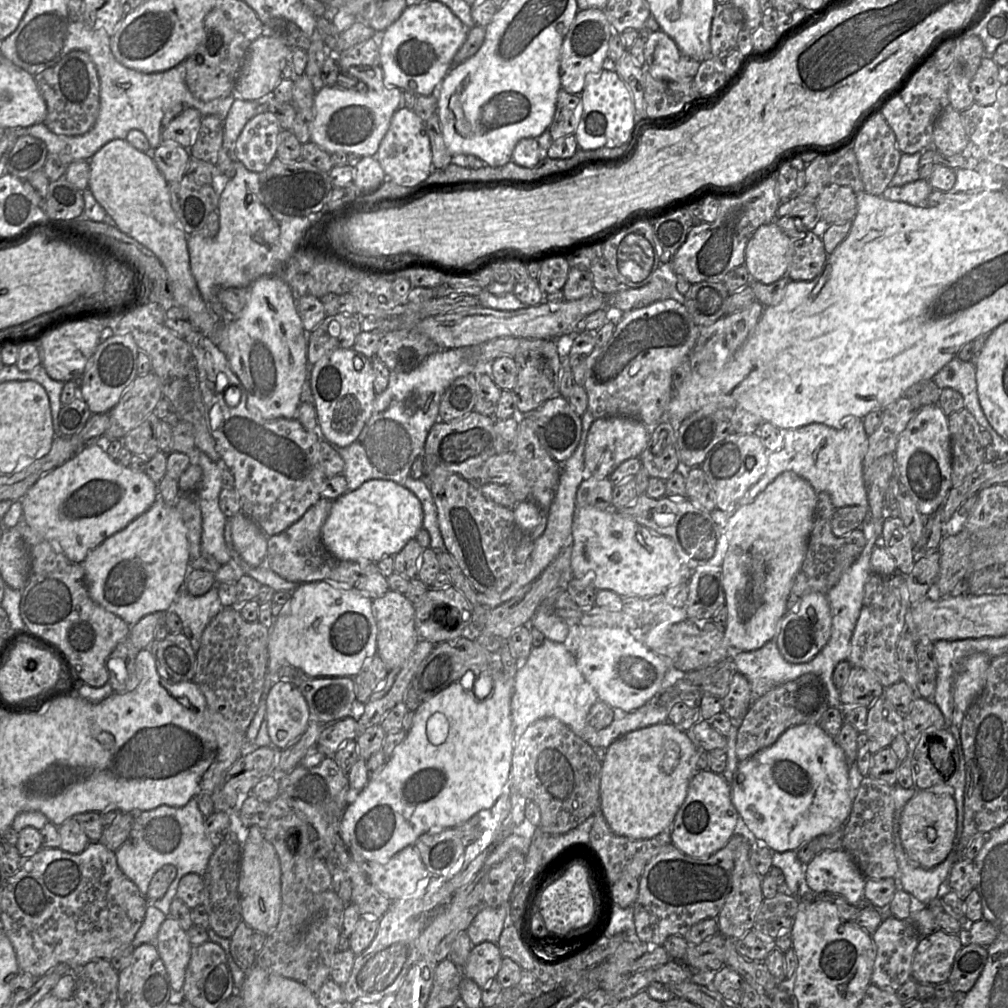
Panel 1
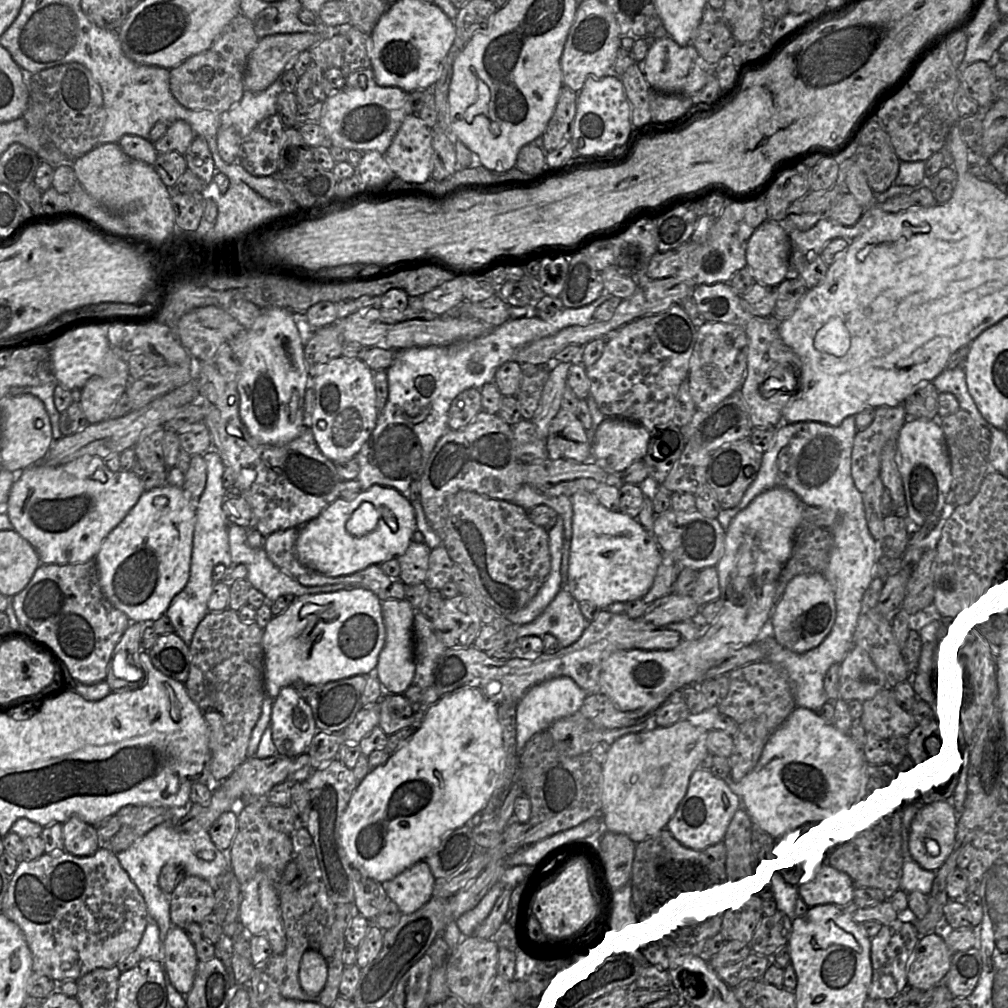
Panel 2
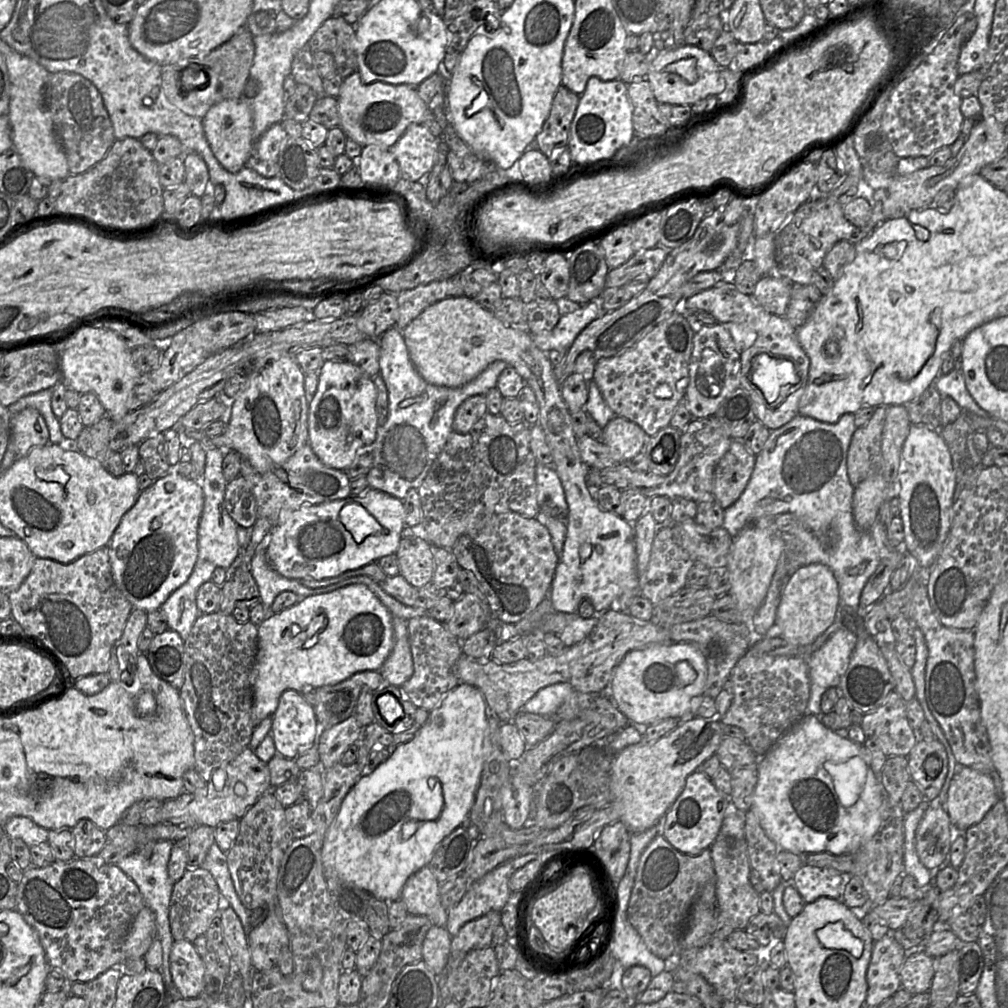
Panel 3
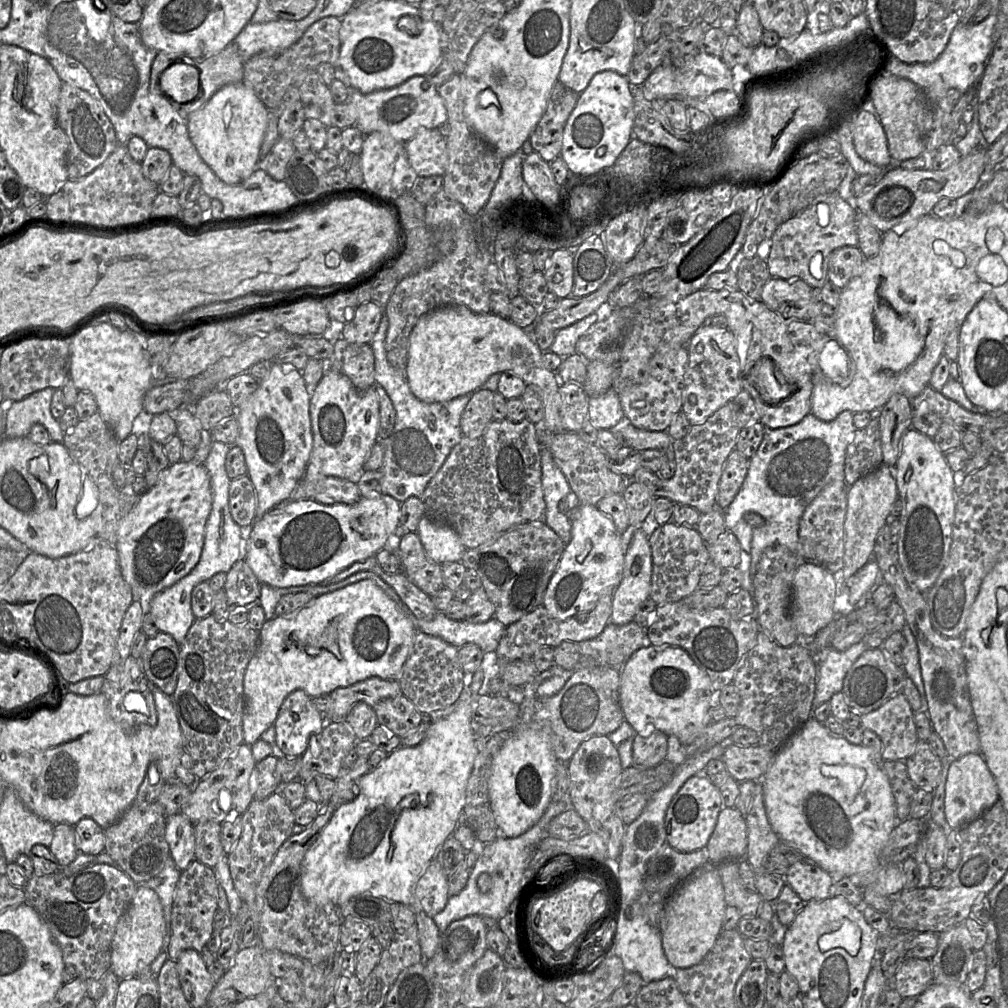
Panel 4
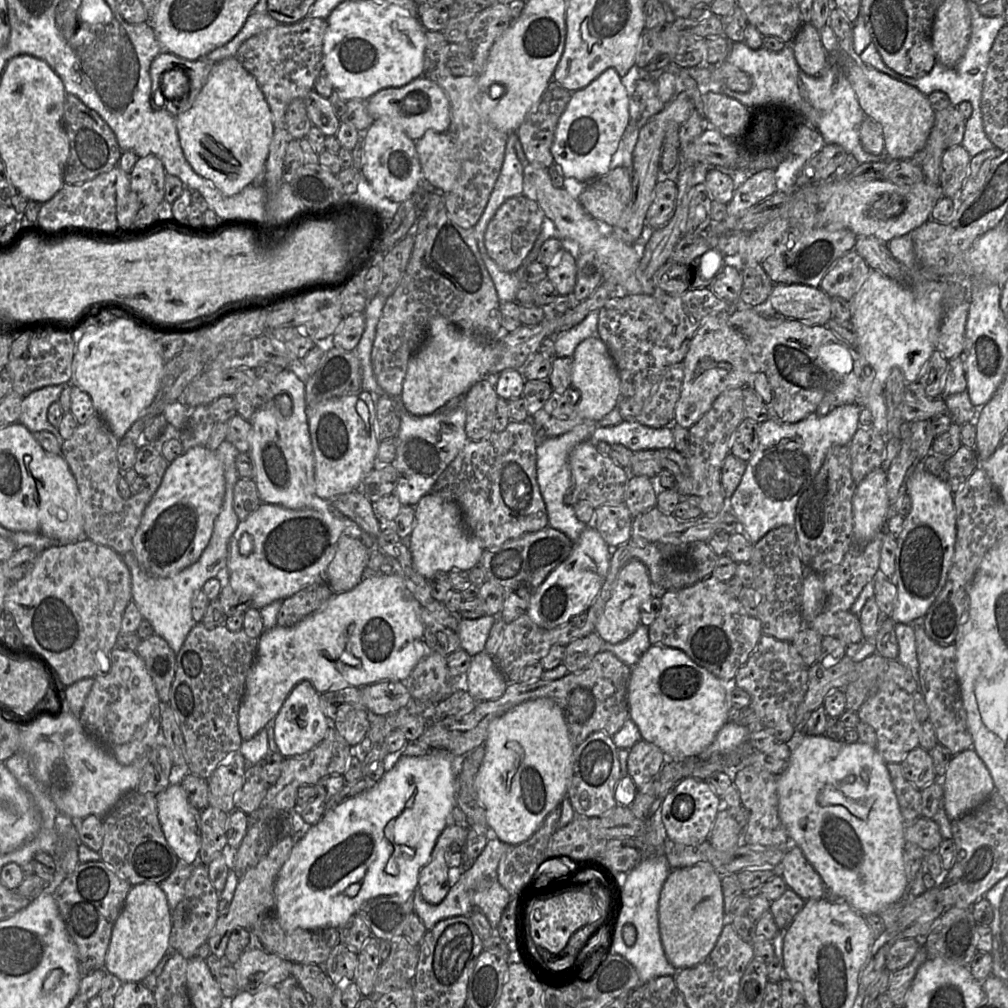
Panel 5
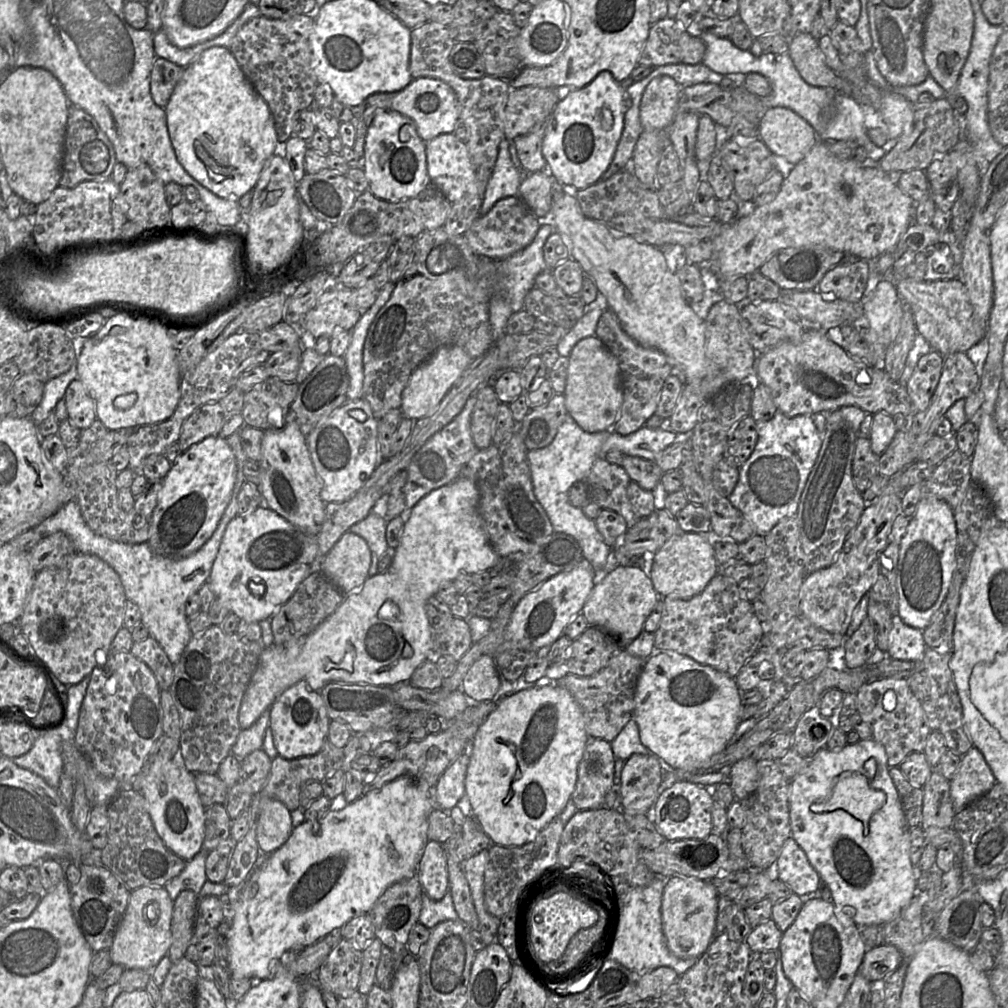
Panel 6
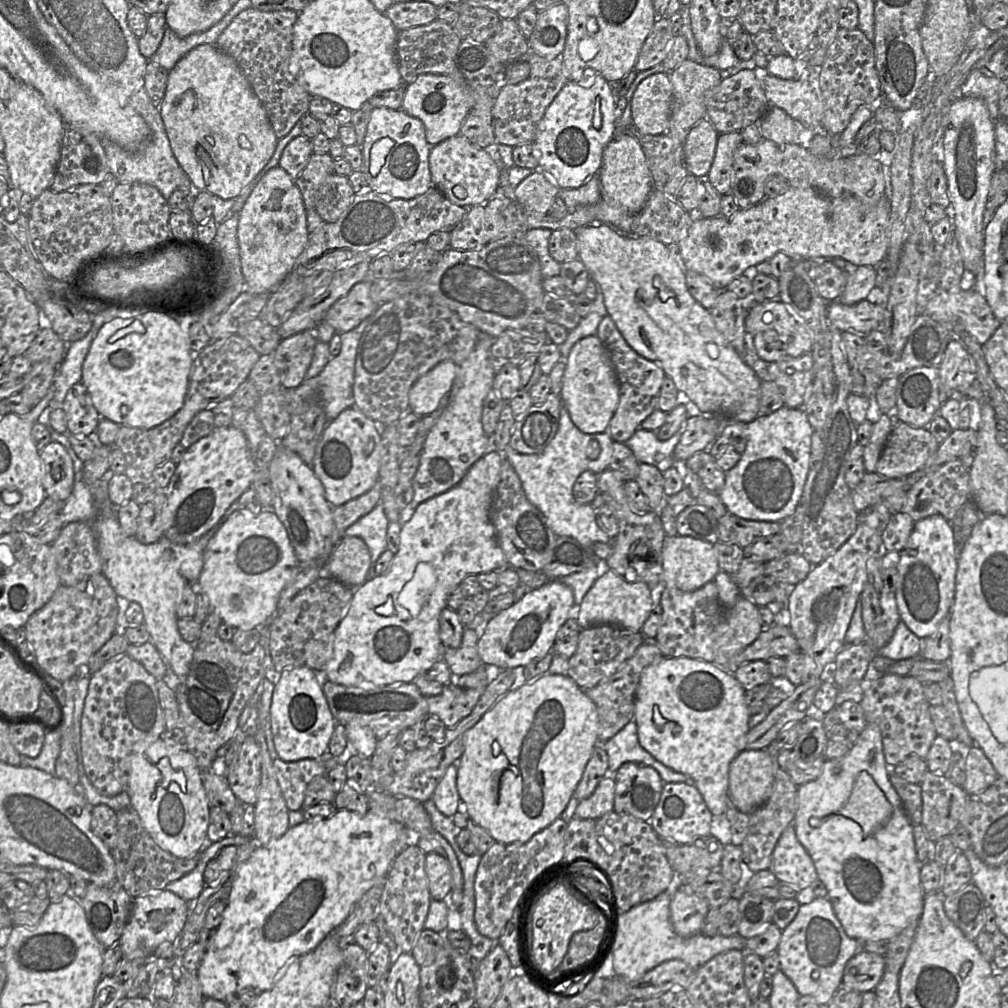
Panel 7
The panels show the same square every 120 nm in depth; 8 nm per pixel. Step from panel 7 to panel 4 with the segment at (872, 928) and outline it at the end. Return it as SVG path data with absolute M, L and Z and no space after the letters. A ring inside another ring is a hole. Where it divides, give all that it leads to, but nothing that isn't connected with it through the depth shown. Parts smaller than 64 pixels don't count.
M812 715L809 717L792 735L775 751L773 759L761 779L763 787L764 804L768 820L774 832L780 840L794 846L804 854L811 862L814 862L823 870L828 872L833 879L849 877L859 887L864 888L869 884L876 884L881 887L889 897L894 897L905 889L905 875L901 865L882 866L879 856L882 848L887 842L891 831L898 824L895 813L895 802L891 785L886 773L882 769L882 764L874 761L870 749L863 744L852 744L843 735L837 735L828 730L821 722L817 721ZM864 820L876 822L876 827L872 828L864 824Z

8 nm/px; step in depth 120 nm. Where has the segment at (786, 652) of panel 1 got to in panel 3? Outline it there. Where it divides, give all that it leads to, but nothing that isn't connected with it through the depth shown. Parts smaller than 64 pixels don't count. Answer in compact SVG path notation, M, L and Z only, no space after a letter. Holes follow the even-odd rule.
M813 563L799 567L787 580L776 612L778 634L792 644L810 645L835 621L839 586L831 569Z

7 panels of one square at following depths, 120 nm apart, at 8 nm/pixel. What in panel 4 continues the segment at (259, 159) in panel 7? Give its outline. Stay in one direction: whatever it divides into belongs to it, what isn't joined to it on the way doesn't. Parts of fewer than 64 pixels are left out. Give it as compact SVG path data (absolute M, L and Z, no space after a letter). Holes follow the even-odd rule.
M243 82L217 90L200 109L187 118L189 137L199 155L226 184L245 181L259 166L259 151L269 121L269 109Z

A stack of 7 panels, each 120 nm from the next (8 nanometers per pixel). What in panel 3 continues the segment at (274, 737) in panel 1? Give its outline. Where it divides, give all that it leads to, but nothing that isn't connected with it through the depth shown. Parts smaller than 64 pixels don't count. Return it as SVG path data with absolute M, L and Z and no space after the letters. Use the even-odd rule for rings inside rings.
M285 690L273 714L271 735L283 757L296 759L300 752L318 739L320 727L314 707L295 690Z

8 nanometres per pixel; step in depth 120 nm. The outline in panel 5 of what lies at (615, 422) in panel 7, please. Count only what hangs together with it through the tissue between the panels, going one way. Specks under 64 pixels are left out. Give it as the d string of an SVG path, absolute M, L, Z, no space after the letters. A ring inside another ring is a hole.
M690 288L679 295L656 292L653 295L613 296L605 303L599 310L597 334L608 348L620 376L618 407L623 421L636 421L667 369L683 362L690 342L703 320L710 314L731 314L733 307L736 304L721 299L709 288Z

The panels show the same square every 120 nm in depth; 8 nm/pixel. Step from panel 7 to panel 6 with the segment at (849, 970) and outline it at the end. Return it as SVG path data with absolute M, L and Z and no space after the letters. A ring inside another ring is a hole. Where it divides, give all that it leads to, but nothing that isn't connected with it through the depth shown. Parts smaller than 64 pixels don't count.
M883 943L867 949L859 974L870 982L883 981L899 967L901 961L900 951L894 946Z

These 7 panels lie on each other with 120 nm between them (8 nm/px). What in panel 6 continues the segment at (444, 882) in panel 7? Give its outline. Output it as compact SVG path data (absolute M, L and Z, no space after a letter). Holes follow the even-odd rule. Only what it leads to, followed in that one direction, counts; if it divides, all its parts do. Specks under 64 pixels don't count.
M427 841L418 864L418 879L426 894L434 900L441 900L449 891L447 853L444 845Z

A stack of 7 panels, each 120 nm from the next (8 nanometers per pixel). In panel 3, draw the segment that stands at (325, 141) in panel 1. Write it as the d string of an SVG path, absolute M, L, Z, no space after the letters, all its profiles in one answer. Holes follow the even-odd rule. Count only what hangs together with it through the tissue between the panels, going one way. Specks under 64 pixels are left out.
M359 71L343 79L337 97L340 127L347 138L361 146L378 145L382 149L391 149L412 123L423 123L429 109L418 95L417 86L407 84L393 85L385 82L364 84Z

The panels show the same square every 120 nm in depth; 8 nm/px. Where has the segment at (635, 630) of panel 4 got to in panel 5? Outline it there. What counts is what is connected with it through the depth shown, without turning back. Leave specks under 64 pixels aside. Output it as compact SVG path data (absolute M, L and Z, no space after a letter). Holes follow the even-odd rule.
M639 624L636 631L623 642L617 644L604 642L602 651L612 652L620 661L632 668L650 646L648 627Z

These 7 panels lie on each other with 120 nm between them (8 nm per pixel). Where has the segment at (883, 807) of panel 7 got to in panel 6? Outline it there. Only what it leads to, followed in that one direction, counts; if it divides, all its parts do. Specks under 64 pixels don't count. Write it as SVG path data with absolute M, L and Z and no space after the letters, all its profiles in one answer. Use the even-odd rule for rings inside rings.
M846 771L838 776L831 797L821 803L815 801L810 809L817 813L843 809L862 821L866 836L871 816L884 805L885 800L885 793L873 789L864 774Z

